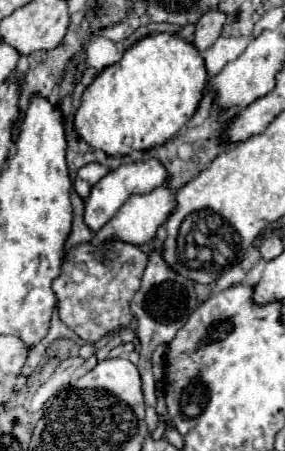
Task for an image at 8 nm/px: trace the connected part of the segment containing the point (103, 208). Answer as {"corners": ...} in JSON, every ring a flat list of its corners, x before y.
{"corners":[[151,157,147,161,137,161,137,163,127,163,127,165,121,165,119,169,115,171,109,171,89,193,89,197,85,199,85,223,93,229,93,231,99,231,117,211,119,207,135,193,149,193,151,189,163,185,167,181,167,169,165,165,157,159,157,157]]}

